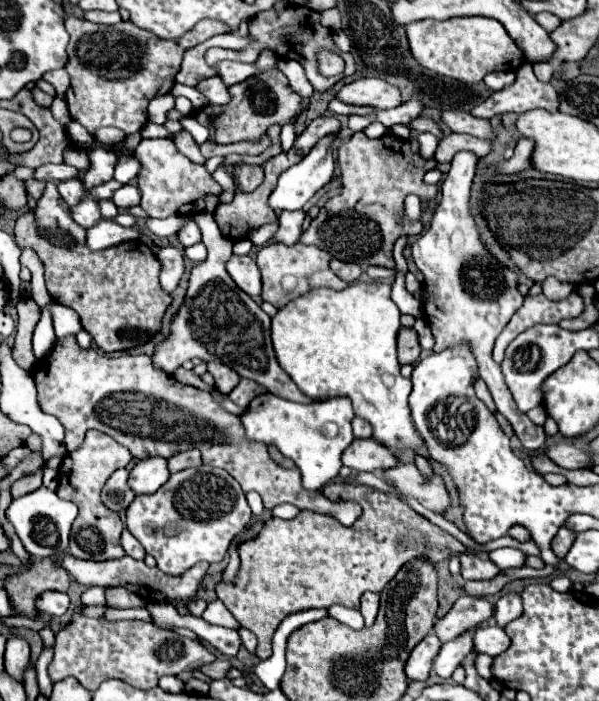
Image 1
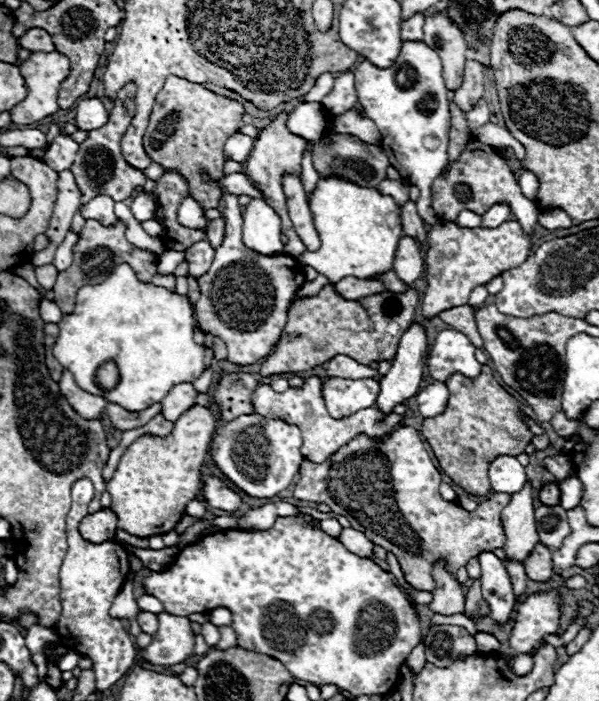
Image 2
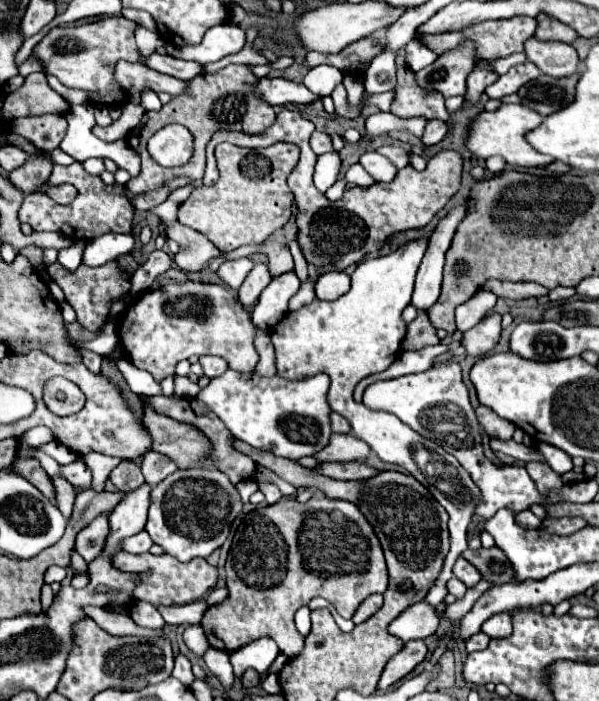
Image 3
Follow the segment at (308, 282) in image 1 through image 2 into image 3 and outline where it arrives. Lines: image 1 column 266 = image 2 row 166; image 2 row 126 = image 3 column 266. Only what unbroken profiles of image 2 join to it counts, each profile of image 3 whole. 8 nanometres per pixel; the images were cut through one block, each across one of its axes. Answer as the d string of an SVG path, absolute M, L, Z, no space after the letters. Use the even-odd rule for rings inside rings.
M256 264L256 268L250 272L250 276L244 280L244 284L238 290L238 300L244 306L254 306L262 294L262 290L268 286L268 282L272 280L272 276L268 278L268 266L266 264Z

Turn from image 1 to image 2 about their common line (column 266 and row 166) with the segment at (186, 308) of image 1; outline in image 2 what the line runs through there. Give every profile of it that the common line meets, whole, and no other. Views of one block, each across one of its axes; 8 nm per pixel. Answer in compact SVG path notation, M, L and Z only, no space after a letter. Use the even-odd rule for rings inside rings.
M328 134L326 138L332 138L332 146L324 146L324 140L314 142L314 168L320 176L342 176L348 180L354 180L358 184L376 186L386 178L386 170L390 166L390 160L386 152L380 146L366 144L350 134Z

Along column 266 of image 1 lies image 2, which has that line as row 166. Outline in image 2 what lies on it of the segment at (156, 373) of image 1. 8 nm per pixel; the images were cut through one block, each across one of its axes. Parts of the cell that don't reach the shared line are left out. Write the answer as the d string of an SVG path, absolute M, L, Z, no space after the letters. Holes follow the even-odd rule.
M470 140L460 160L454 162L448 172L444 170L442 176L438 176L438 180L434 180L432 184L432 208L440 216L440 220L454 220L462 210L472 210L482 216L500 202L506 202L510 206L510 212L518 222L522 222L522 228L526 228L526 232L534 228L538 218L536 204L522 196L518 180L514 178L508 162L492 146L480 144L476 140Z

